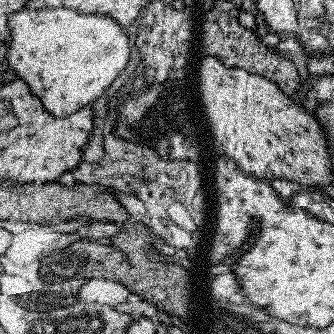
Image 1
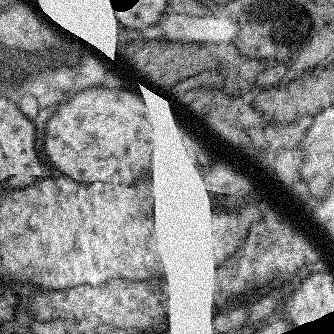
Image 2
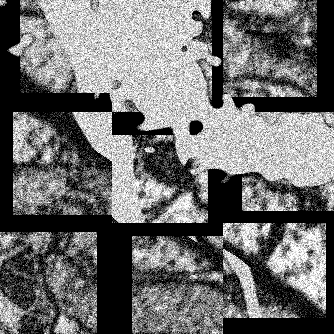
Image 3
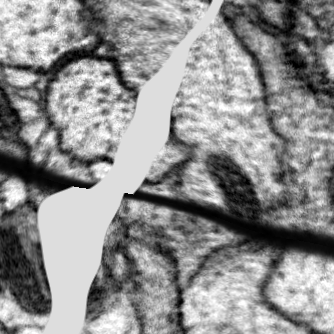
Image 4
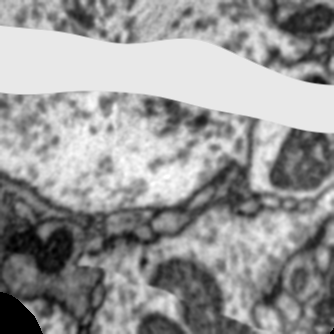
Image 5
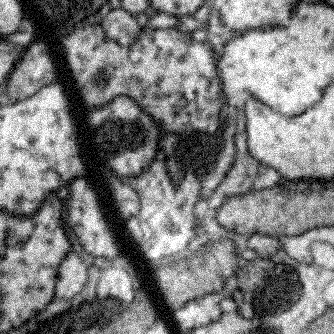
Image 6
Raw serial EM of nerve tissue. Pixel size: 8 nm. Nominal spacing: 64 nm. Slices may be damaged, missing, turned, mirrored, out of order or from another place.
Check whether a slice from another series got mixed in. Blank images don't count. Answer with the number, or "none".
5

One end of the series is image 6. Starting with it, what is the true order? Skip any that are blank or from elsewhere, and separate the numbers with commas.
6, 3, 4, 1, 2

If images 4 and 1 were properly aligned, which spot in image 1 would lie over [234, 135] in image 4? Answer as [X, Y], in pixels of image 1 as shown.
[218, 97]

